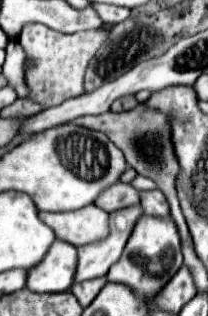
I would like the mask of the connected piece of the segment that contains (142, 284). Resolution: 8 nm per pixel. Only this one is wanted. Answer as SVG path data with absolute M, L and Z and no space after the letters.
M144 215L140 223L136 223L134 233L128 239L130 243L124 249L124 255L118 263L114 263L108 271L108 281L128 285L136 295L158 295L166 283L178 273L182 267L182 253L180 253L180 235L170 217L150 217Z

